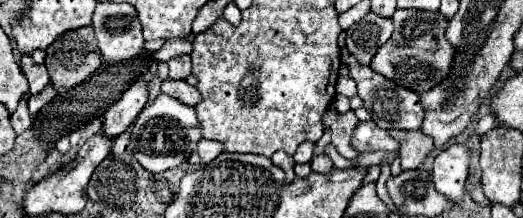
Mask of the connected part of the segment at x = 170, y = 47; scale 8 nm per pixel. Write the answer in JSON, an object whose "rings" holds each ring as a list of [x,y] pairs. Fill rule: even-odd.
{"rings":[[[168,39],[162,49],[158,49],[152,59],[154,61],[164,61],[168,63],[170,59],[174,57],[180,57],[180,55],[190,55],[192,53],[192,41],[186,41],[186,39]]]}

